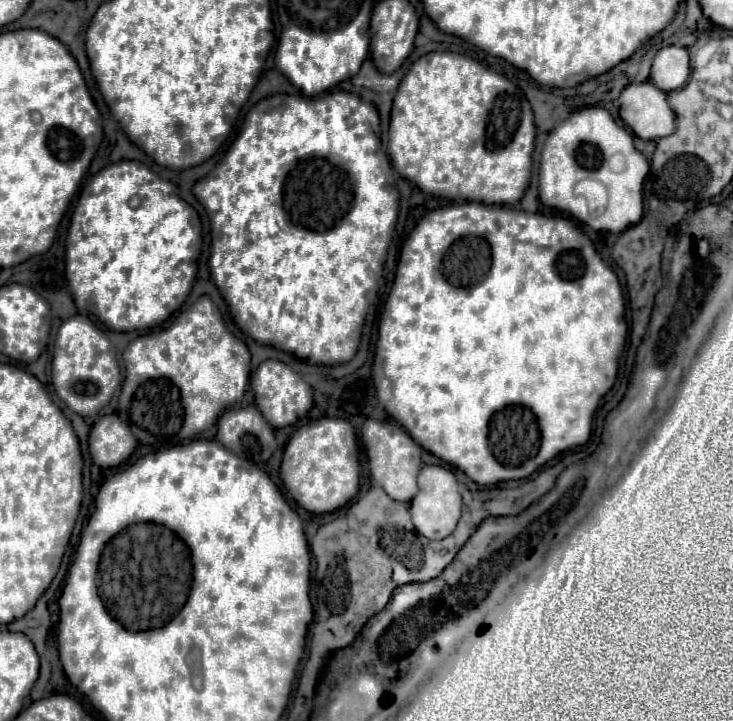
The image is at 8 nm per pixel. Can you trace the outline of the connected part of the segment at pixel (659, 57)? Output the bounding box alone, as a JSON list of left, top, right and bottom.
[650,45,690,91]

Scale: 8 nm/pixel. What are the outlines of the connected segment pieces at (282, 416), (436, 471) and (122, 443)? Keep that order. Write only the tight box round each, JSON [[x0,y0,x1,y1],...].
[[250,359,312,429],[410,465,462,539],[88,415,136,469]]

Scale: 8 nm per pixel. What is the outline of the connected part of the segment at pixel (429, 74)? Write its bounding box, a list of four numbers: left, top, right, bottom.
[388,51,536,205]

